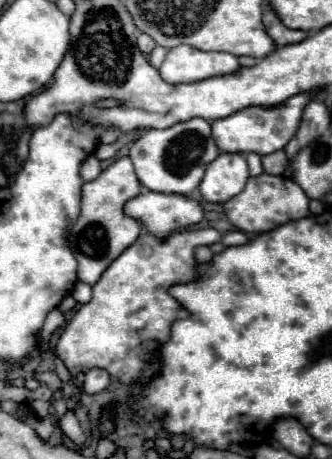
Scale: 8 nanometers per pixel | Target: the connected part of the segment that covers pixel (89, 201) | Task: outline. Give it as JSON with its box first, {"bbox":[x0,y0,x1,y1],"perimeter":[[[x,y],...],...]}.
{"bbox":[68,158,142,284],"perimeter":[[[120,158],[112,166],[100,172],[96,180],[90,180],[82,186],[82,208],[76,224],[70,230],[68,244],[78,260],[78,280],[86,284],[96,284],[102,272],[138,238],[142,226],[138,220],[130,220],[128,216],[122,216],[122,204],[134,196],[142,186],[138,184],[138,178],[134,176],[134,168],[128,158]]]}

